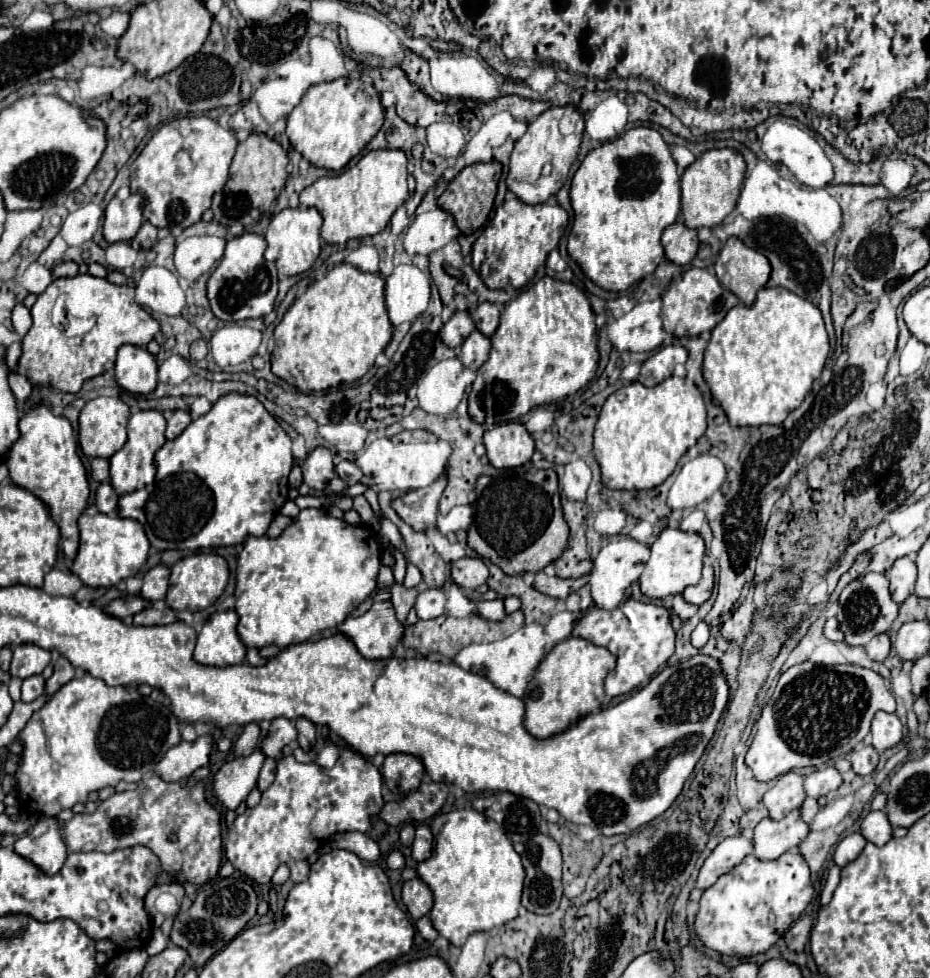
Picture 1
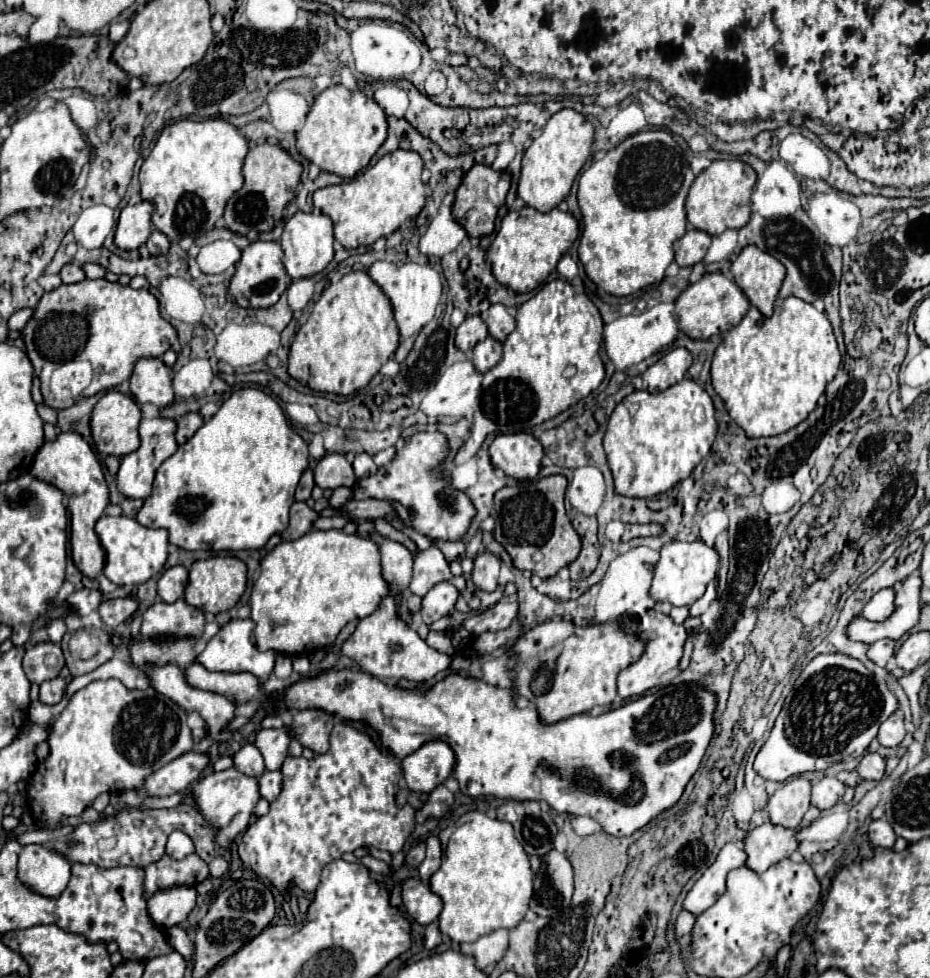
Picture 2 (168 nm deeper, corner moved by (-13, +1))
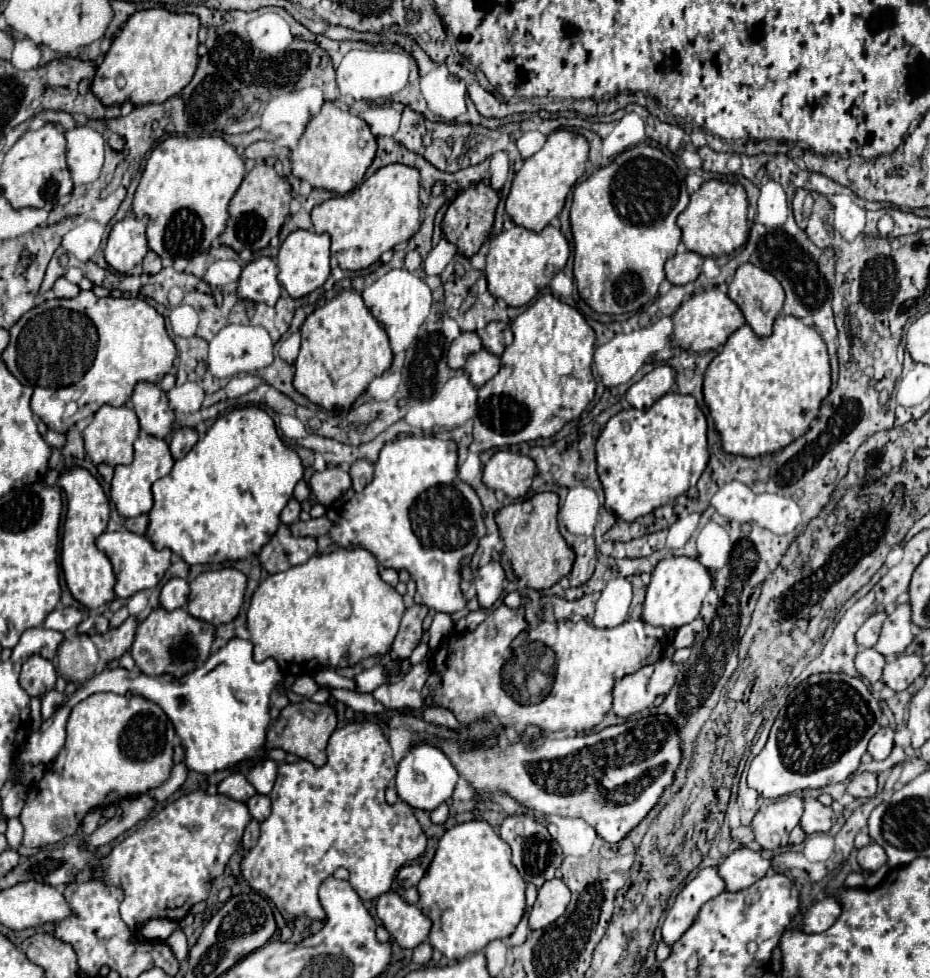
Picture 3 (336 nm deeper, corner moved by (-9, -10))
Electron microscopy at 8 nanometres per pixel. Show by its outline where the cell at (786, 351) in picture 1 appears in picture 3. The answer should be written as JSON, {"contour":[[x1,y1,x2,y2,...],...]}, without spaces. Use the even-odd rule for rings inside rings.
{"contour":[[778,316,774,332,766,338,758,338,748,324,738,328,728,338,704,374,704,402,708,404,710,416,720,432,724,452,754,458,778,452,800,438,818,416,820,402,828,396,830,382,828,348,820,332,794,316]]}

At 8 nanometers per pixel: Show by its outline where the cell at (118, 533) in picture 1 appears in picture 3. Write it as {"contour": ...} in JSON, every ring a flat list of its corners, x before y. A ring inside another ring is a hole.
{"contour":[[110,515,110,520,116,522,122,528,117,531,109,531,106,528,106,532,102,532,102,534,96,538,96,546,98,546,98,548,100,548,100,550,102,550,102,552,110,558,110,562,112,562,114,576,116,576,116,586,114,586,116,596,118,596,118,598,130,598,130,596,134,596,134,594,136,594,136,592,140,592,140,590,156,588,156,586,160,584,160,580,164,578,164,574,166,574,168,566,170,566,170,556,172,556,172,552,170,552,168,548,156,550,156,548,150,544,150,540,148,540,146,536,138,536,138,534,134,534,134,532,127,530,123,524,123,518,120,517,113,520]]}

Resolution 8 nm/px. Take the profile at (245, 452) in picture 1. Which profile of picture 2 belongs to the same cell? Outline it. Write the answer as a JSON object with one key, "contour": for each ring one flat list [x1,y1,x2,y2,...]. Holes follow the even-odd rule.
{"contour":[[238,389,186,445,180,445,178,451,160,465,154,479,154,493,144,501,136,521,144,527,166,529,170,543,188,551,262,549,272,535,286,529,294,489,306,467,308,445,290,429,280,405,260,389]]}

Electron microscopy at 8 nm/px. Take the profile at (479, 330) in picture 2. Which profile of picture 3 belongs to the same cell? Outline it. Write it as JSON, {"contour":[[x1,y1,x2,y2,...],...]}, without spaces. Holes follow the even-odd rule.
{"contour":[[462,332,448,350,448,366,450,368,462,368,466,358,482,348,482,340,476,332]]}

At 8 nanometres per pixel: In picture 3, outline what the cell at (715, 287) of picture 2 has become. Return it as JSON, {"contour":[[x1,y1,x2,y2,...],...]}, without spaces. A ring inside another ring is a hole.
{"contour":[[718,288,704,290,700,294,694,294,688,302,684,302,676,314,672,316,674,322,674,338,680,348,692,350,692,352,704,352,704,350,716,350,726,344,728,336,744,326,744,314,742,310,730,300,728,294,720,292]]}

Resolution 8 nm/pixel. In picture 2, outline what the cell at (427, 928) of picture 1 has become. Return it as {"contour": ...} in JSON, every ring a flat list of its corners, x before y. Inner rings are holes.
{"contour":[[430,923,426,927,426,933,424,933,424,947,426,949,434,949,442,943,442,935,440,935,440,929,436,923]]}

